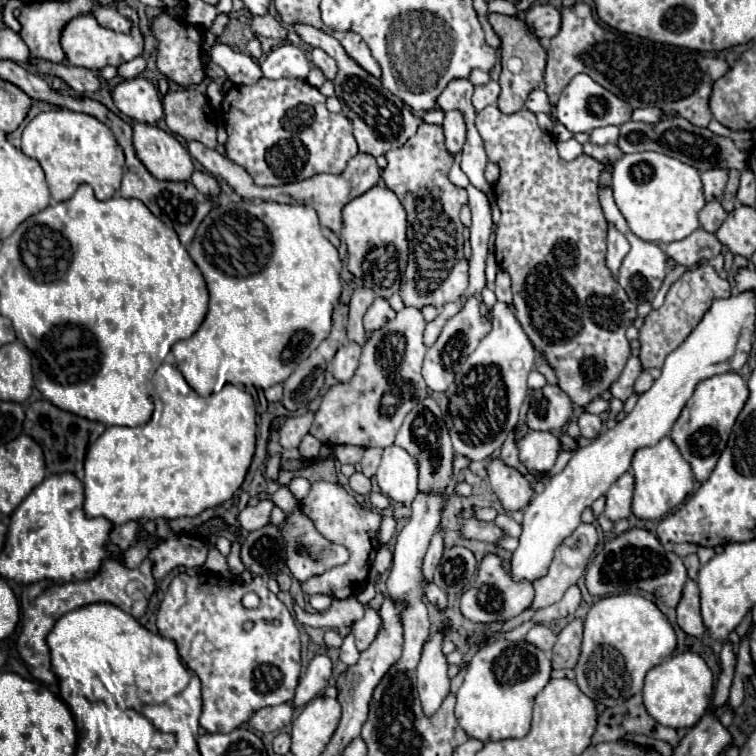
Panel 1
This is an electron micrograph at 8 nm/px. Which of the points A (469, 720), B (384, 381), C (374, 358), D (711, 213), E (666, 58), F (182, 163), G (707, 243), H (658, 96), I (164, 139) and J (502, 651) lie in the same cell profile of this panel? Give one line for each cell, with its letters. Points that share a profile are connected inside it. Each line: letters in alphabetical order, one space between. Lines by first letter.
A J
B C
D
E H
F I
G

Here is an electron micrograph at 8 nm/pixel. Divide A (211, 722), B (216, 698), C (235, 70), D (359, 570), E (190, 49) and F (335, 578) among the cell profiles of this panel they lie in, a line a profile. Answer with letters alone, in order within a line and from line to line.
A B
C
D F
E

